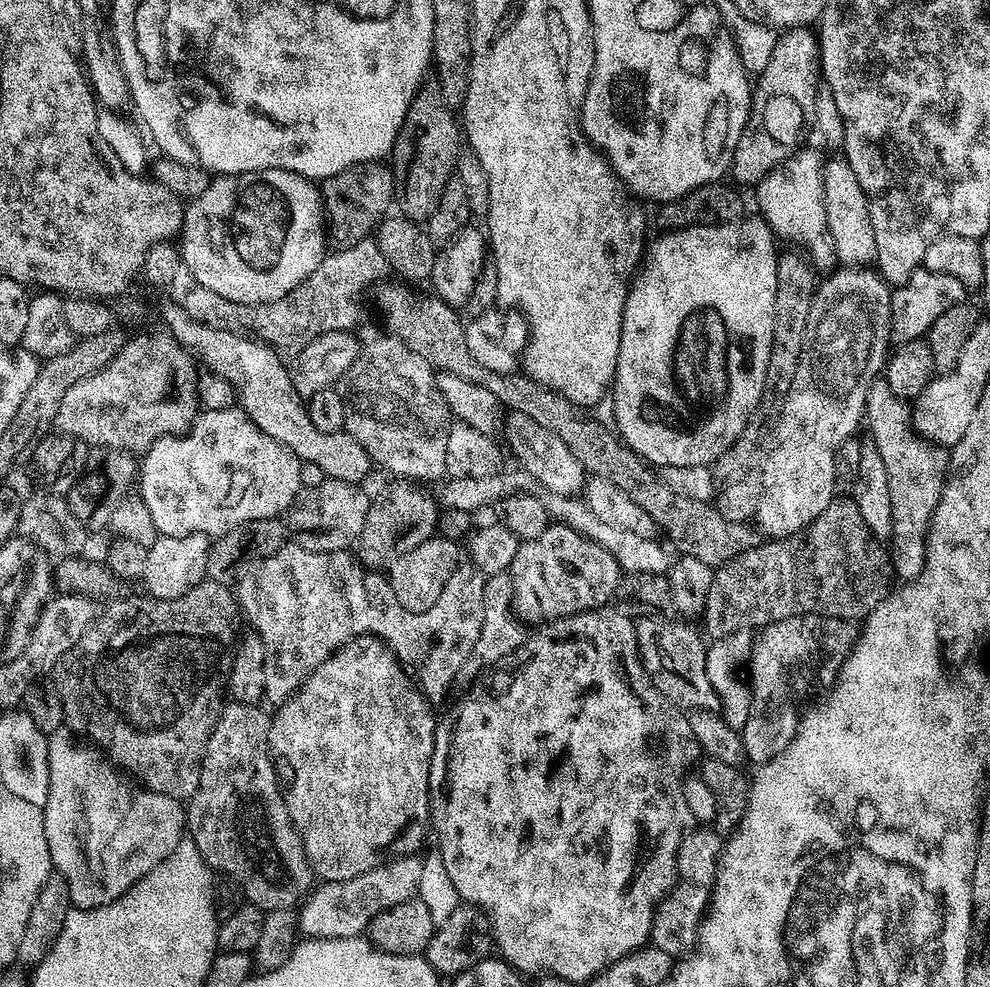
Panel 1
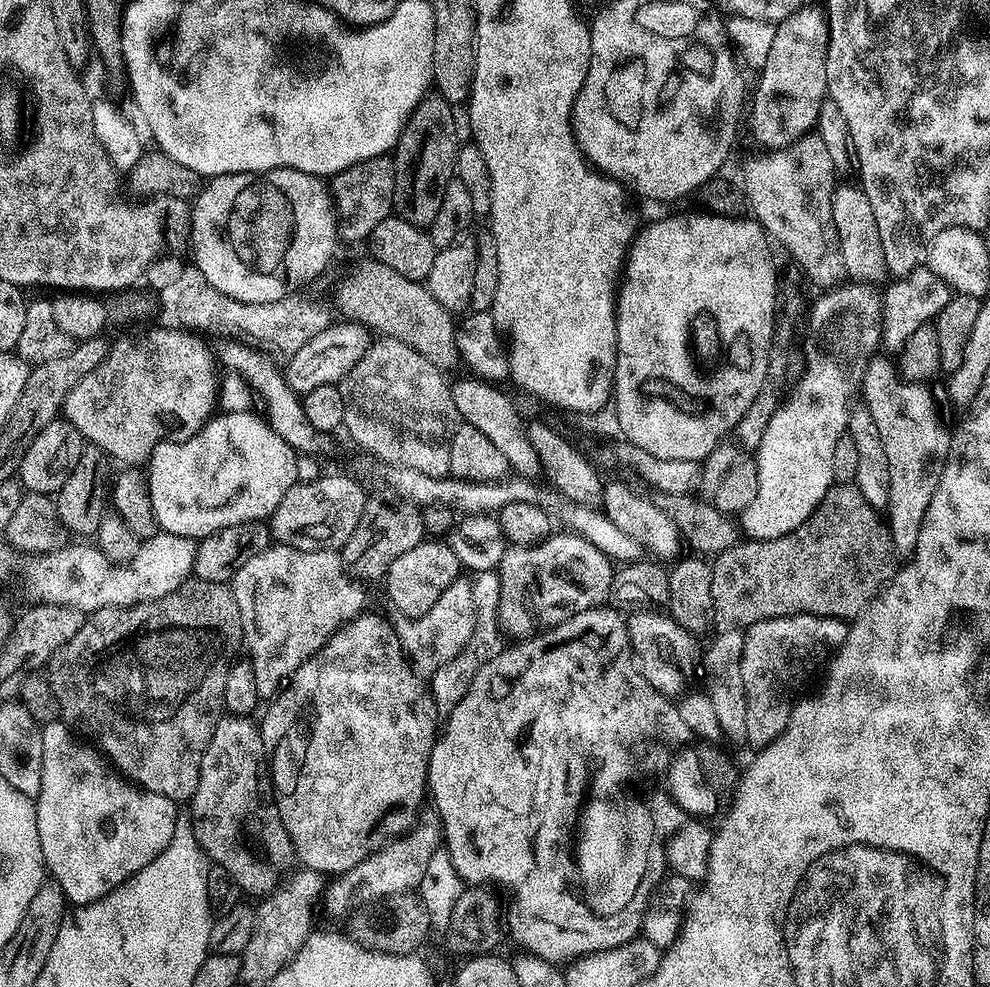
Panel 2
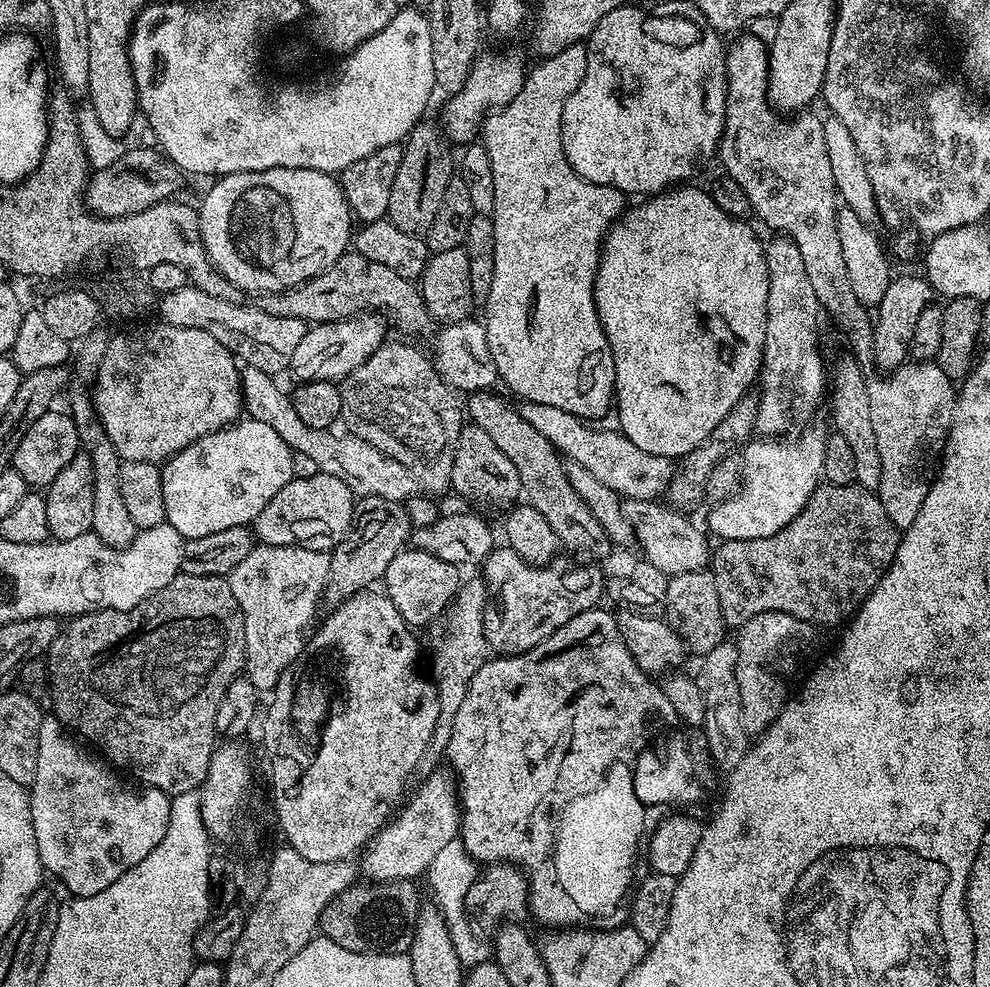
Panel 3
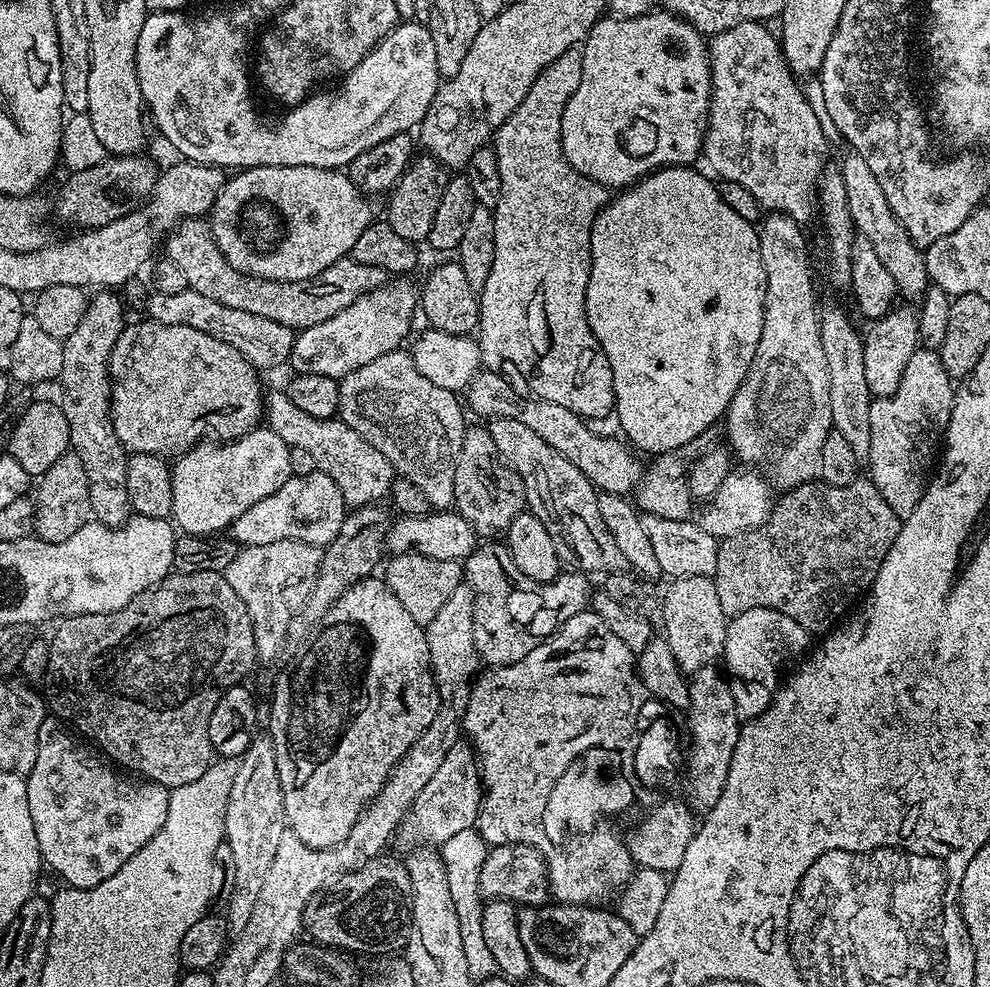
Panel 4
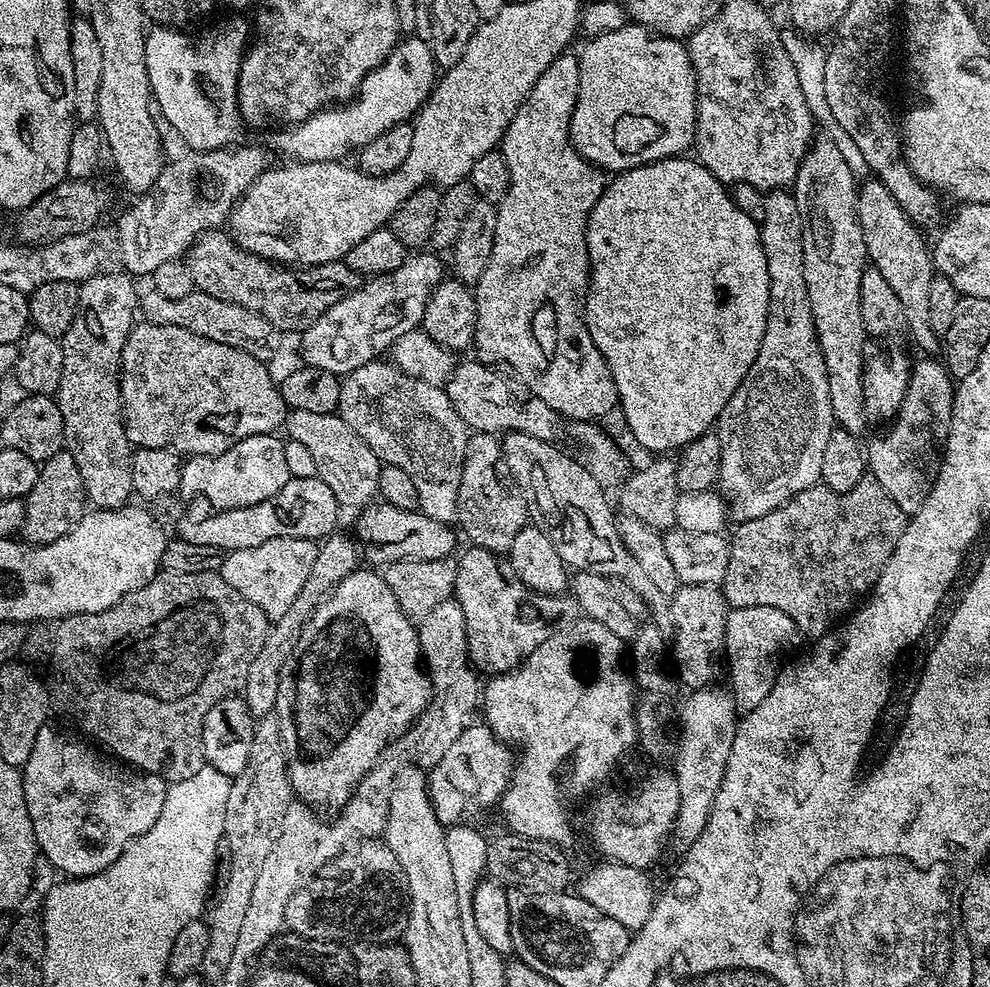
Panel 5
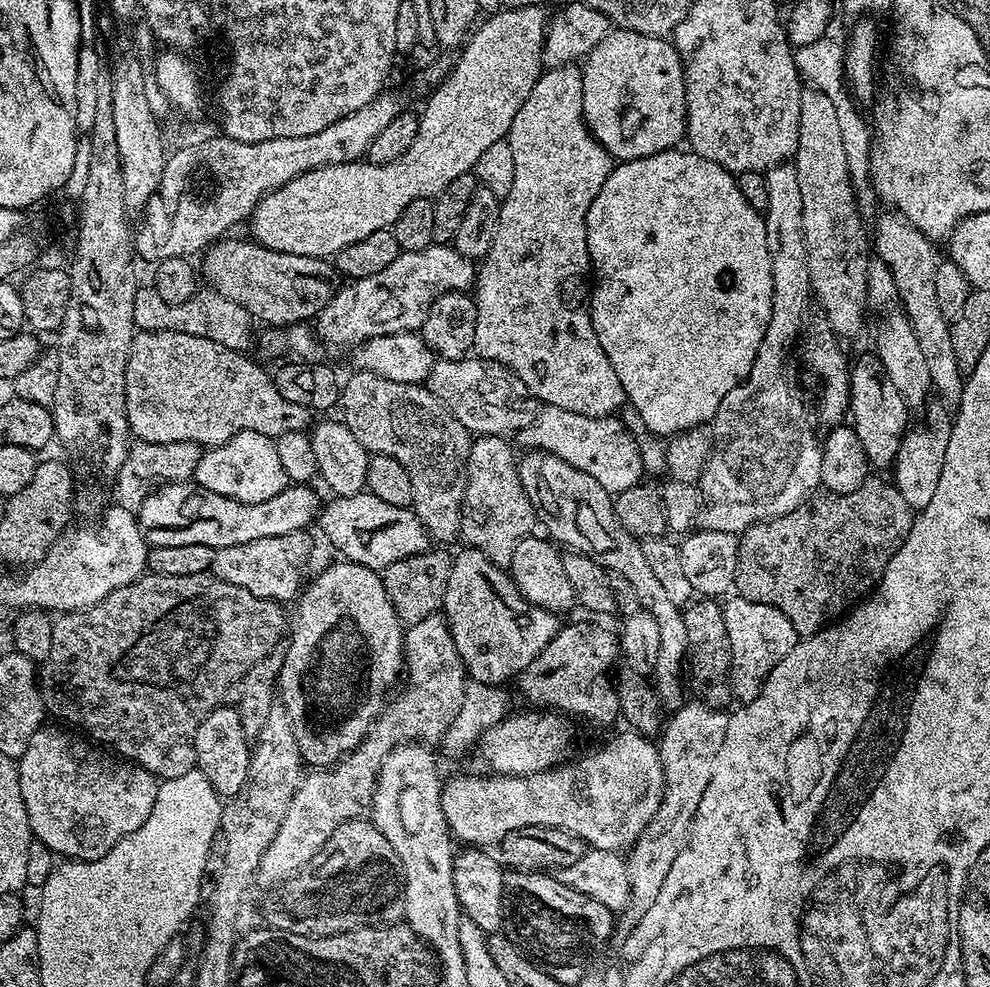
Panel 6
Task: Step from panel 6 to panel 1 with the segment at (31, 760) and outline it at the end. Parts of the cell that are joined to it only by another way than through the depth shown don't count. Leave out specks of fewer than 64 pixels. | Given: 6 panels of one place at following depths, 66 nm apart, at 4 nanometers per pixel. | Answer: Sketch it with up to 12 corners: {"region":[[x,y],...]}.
{"region":[[71,728],[47,733],[51,867],[119,900],[186,832]]}

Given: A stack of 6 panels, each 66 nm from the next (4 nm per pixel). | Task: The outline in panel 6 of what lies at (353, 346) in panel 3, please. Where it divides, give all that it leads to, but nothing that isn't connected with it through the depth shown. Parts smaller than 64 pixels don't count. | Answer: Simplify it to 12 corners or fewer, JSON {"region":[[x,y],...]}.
{"region":[[454,246],[401,252],[320,311],[328,344],[416,332],[476,282]]}

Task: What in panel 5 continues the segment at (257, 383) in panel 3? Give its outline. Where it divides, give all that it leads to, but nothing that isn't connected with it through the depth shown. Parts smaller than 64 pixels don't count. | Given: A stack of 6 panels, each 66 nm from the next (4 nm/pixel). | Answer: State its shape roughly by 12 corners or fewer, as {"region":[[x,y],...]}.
{"region":[[290,410],[341,507],[379,493],[382,462],[337,413]]}

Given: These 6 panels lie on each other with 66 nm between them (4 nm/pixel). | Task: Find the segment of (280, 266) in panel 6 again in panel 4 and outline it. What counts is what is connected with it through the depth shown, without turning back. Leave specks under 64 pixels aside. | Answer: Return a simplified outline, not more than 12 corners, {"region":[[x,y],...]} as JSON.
{"region":[[200,218],[168,233],[191,291],[293,330],[389,283],[350,258],[298,282],[226,262]]}

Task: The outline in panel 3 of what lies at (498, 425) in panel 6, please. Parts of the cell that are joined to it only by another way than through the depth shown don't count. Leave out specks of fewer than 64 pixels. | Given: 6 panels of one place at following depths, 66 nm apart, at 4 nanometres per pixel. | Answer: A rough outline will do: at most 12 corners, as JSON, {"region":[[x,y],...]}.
{"region":[[524,402],[565,461],[627,500],[655,501],[677,470],[615,427]]}

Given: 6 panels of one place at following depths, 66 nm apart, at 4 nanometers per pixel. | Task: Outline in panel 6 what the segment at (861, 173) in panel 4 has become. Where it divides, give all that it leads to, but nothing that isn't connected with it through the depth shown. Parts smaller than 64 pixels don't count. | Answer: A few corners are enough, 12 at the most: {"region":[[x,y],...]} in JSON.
{"region":[[900,213],[872,244],[925,356],[933,391],[960,404],[964,374],[935,296],[935,245]]}

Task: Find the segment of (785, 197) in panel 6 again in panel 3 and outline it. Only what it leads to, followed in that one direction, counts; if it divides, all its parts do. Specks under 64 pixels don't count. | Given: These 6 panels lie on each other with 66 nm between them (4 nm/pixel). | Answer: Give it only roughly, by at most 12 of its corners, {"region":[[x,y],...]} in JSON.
{"region":[[764,249],[768,317],[756,429],[780,438],[825,403],[822,309],[802,250]]}

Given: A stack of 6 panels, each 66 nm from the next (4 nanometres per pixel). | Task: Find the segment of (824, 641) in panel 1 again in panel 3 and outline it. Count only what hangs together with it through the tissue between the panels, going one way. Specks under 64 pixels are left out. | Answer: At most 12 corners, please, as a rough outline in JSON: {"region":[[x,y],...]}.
{"region":[[767,612],[735,633],[742,726],[765,732],[813,663],[815,624]]}

